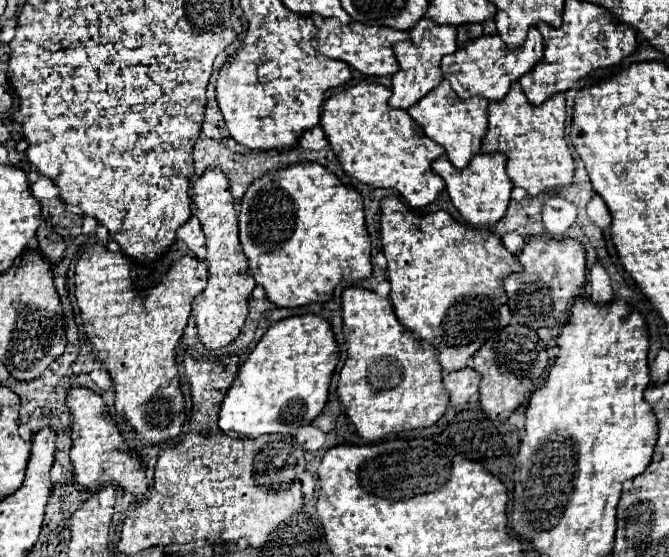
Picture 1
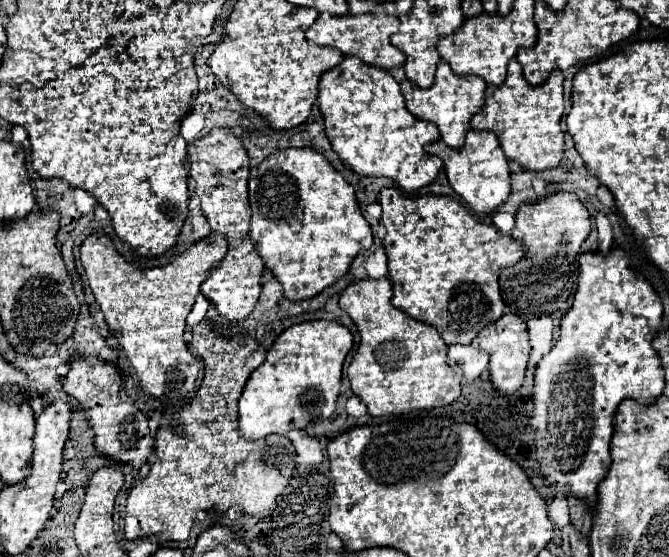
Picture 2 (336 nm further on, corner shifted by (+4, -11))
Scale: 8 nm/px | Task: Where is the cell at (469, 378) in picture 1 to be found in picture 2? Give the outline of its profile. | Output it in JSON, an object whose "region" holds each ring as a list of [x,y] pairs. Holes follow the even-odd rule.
{"region":[[[450,346],[448,354],[456,360],[456,364],[462,368],[466,380],[476,380],[480,374],[488,368],[488,354],[474,348],[474,346]]]}

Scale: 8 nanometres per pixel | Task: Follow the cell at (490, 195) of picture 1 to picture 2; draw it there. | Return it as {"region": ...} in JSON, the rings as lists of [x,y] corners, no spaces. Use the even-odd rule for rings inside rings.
{"region":[[[470,130],[466,134],[466,144],[460,150],[452,150],[444,142],[436,142],[430,144],[426,152],[438,156],[444,162],[444,170],[452,190],[472,208],[472,212],[488,214],[508,198],[510,194],[508,160],[504,158],[500,142],[496,140],[496,136],[492,136],[492,132]]]}

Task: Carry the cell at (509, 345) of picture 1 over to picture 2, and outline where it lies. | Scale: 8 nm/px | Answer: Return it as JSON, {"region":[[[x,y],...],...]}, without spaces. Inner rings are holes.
{"region":[[[504,314],[500,320],[494,324],[488,324],[480,334],[478,334],[478,344],[482,352],[488,352],[490,356],[490,380],[502,396],[512,396],[524,380],[526,364],[528,364],[528,354],[530,354],[530,344],[528,344],[528,330],[526,322],[520,316],[514,314]]]}

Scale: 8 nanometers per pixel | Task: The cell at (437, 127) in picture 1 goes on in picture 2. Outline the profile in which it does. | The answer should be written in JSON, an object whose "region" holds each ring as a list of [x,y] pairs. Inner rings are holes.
{"region":[[[440,60],[436,70],[436,82],[428,90],[422,90],[408,80],[402,82],[402,94],[406,98],[408,112],[424,122],[436,124],[442,140],[454,150],[460,150],[464,146],[466,134],[470,130],[470,116],[474,116],[474,112],[480,112],[484,108],[484,90],[486,90],[484,80],[480,80],[478,76],[466,76],[466,78],[456,76],[444,60]]]}

